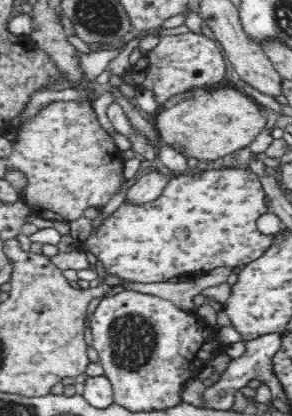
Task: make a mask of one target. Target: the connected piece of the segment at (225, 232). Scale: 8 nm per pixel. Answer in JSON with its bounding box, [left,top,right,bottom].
[73,166,275,284]

